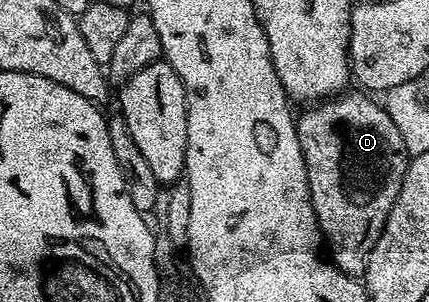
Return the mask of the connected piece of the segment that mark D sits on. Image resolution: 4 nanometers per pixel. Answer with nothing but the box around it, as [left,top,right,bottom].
[295,92,409,277]

